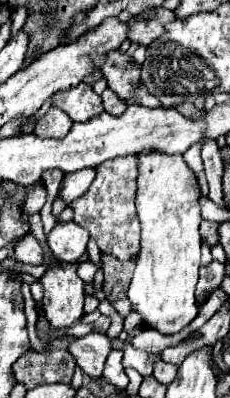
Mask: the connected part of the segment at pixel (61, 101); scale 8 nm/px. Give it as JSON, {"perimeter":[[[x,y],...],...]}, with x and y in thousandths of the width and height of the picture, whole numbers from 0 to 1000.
{"perimeter":[[[343,209],[335,219],[239,234],[230,239],[230,264],[274,274],[317,304],[326,299],[387,304],[396,294],[448,284],[439,244],[378,209]]]}

